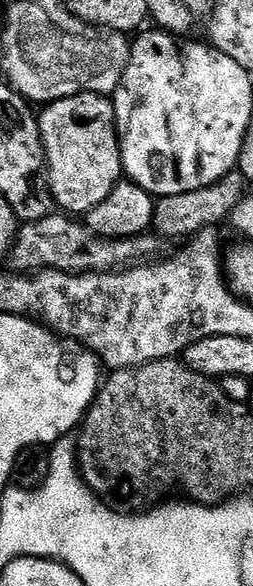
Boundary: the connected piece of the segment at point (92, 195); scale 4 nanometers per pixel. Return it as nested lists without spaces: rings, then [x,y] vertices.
[[[82,92],[80,96],[55,100],[42,109],[38,131],[42,137],[45,164],[50,170],[49,183],[54,192],[58,207],[67,214],[86,214],[110,196],[123,172],[123,156],[119,153],[119,132],[115,129],[115,108],[105,96],[92,92]]]

